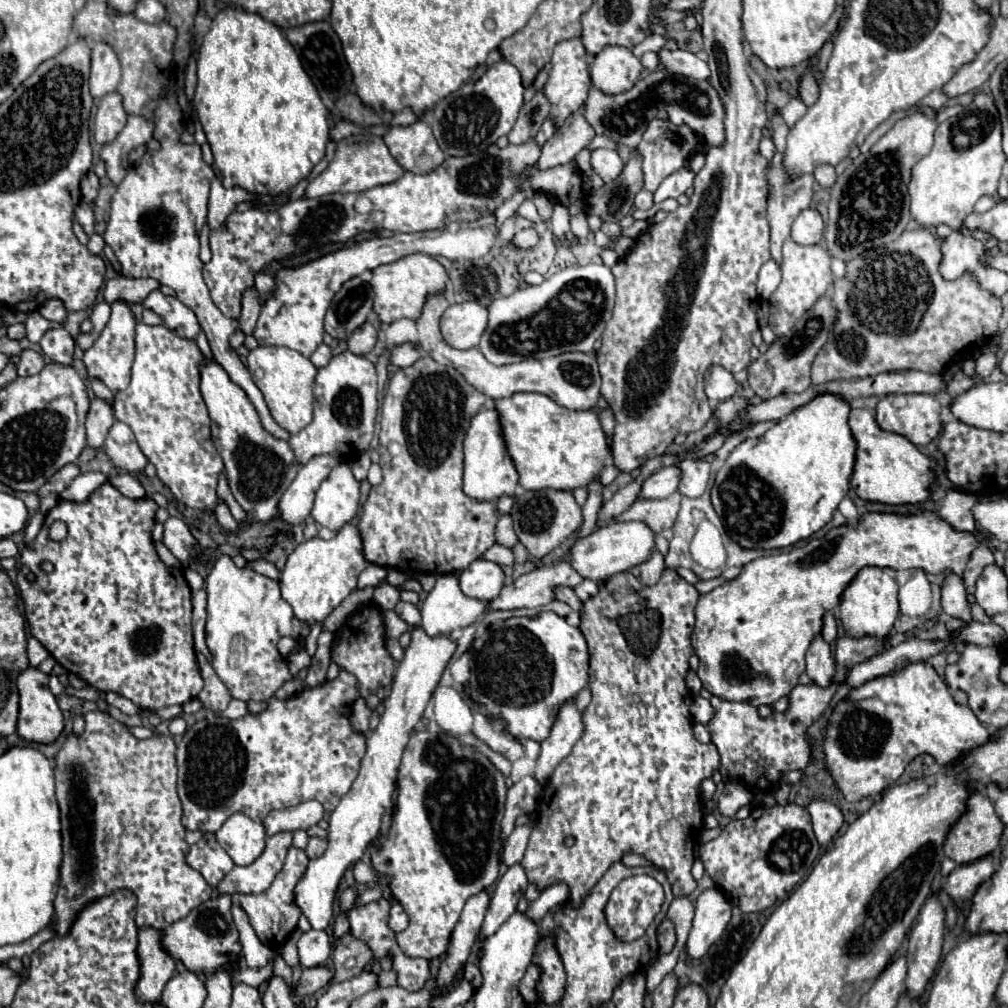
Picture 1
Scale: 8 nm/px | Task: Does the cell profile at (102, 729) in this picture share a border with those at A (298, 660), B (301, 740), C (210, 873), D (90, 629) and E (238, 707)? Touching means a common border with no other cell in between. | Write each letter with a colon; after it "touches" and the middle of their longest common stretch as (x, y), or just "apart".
A: apart
B: touches (176, 787)
C: touches (196, 869)
D: apart
E: apart

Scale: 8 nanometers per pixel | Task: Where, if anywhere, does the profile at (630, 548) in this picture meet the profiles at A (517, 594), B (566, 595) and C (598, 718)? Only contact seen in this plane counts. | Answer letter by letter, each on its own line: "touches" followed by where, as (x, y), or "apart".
A: touches (576, 570)
B: apart
C: touches (614, 574)

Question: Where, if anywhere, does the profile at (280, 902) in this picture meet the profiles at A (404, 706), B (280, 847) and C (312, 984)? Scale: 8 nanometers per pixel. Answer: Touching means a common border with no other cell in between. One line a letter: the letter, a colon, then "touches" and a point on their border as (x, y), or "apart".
A: touches (296, 886)
B: touches (272, 880)
C: apart

